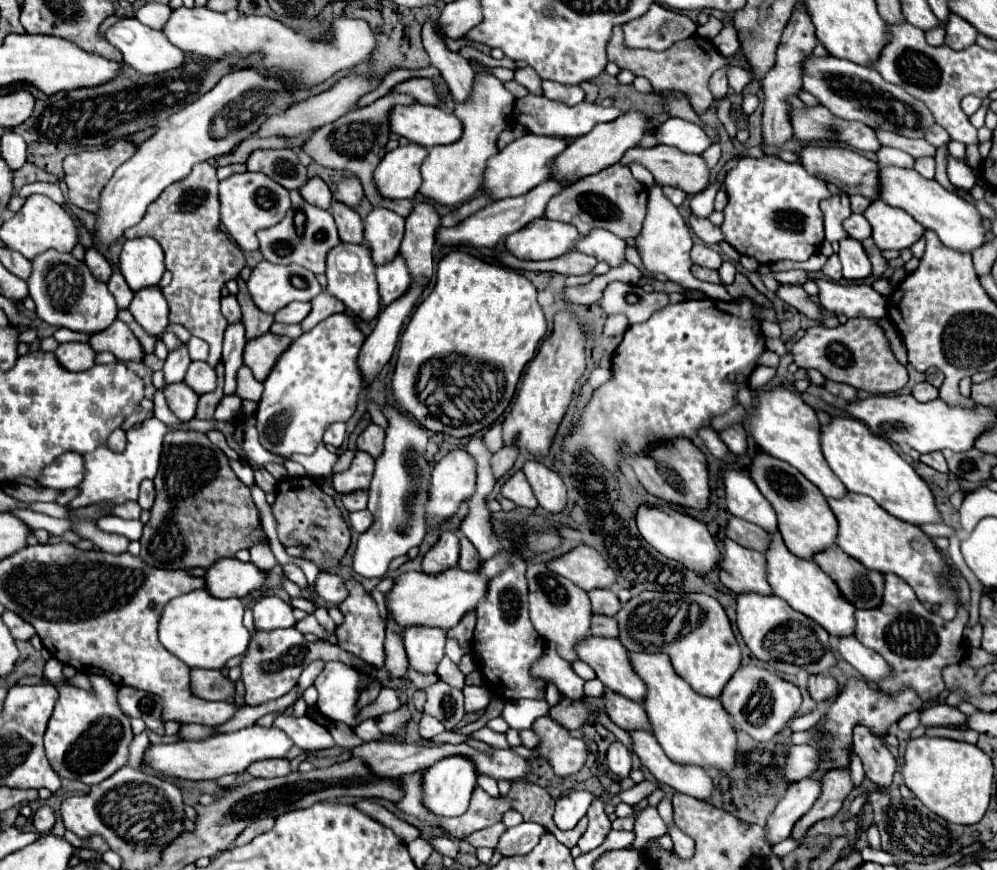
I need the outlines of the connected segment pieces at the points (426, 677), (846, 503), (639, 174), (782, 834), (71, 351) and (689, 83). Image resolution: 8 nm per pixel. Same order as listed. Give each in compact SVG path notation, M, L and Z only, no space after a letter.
M409 666L407 668L407 674L405 674L417 688L425 688L425 686L429 686L431 682L435 682L437 680L437 676L435 674L417 674L417 672L413 672L413 668Z
M845 494L841 500L827 500L839 520L837 546L851 558L859 560L865 568L875 572L891 572L905 580L921 600L921 604L943 620L953 620L961 606L957 588L957 570L947 562L943 552L935 546L933 538L927 536L919 526L907 524L889 516L869 496Z
M629 164L629 168L631 168L633 176L635 176L635 178L645 186L645 188L653 188L653 186L655 186L653 176L651 176L645 168L641 168L641 164Z
M807 776L791 784L767 820L765 830L767 830L769 842L777 844L779 840L789 838L793 824L815 804L819 794L821 794L821 780L813 776Z
M67 342L61 344L57 350L57 360L61 366L73 370L73 372L81 372L81 370L89 370L95 366L95 350L87 344L87 342Z
M621 26L613 28L613 36L611 36L609 48L607 48L607 58L609 58L609 62L615 62L621 70L629 70L635 76L645 76L653 84L653 90L657 90L657 92L661 92L661 90L685 92L691 98L691 106L697 114L703 114L713 104L713 94L709 92L709 78L717 68L721 68L725 64L733 64L733 66L743 64L747 68L745 58L735 58L735 56L725 58L719 54L719 50L713 46L711 40L701 38L701 36L689 36L687 40L673 44L673 48L667 48L665 52L629 48L629 46L625 46Z

